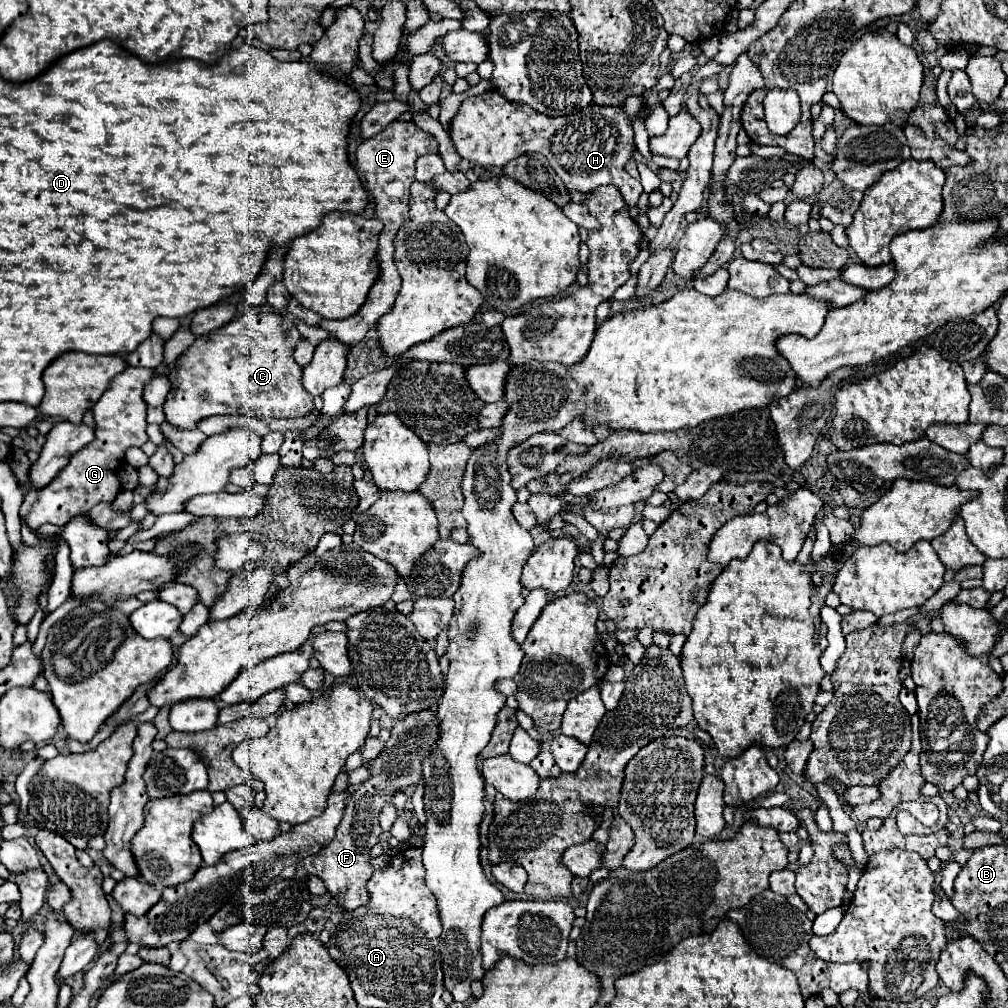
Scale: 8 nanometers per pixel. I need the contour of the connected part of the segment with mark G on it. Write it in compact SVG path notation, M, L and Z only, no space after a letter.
M126 367L122 375L114 377L110 389L98 399L92 407L95 421L95 439L82 447L82 451L74 453L70 463L58 473L58 477L38 491L38 501L32 505L26 515L26 523L34 529L44 523L64 525L78 513L86 513L94 505L102 501L112 501L120 493L118 467L124 461L124 453L128 447L144 445L148 441L146 435L146 403L142 399L144 385L152 379L152 369L144 367Z

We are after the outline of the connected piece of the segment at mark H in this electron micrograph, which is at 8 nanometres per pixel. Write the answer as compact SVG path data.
M492 89L462 101L458 113L448 123L448 135L462 159L484 167L502 167L528 151L546 155L576 203L586 203L586 197L598 185L616 185L620 193L628 193L628 207L634 207L642 195L640 181L632 179L624 169L632 157L634 131L622 107L590 103L576 115L548 117L524 103L506 101Z

